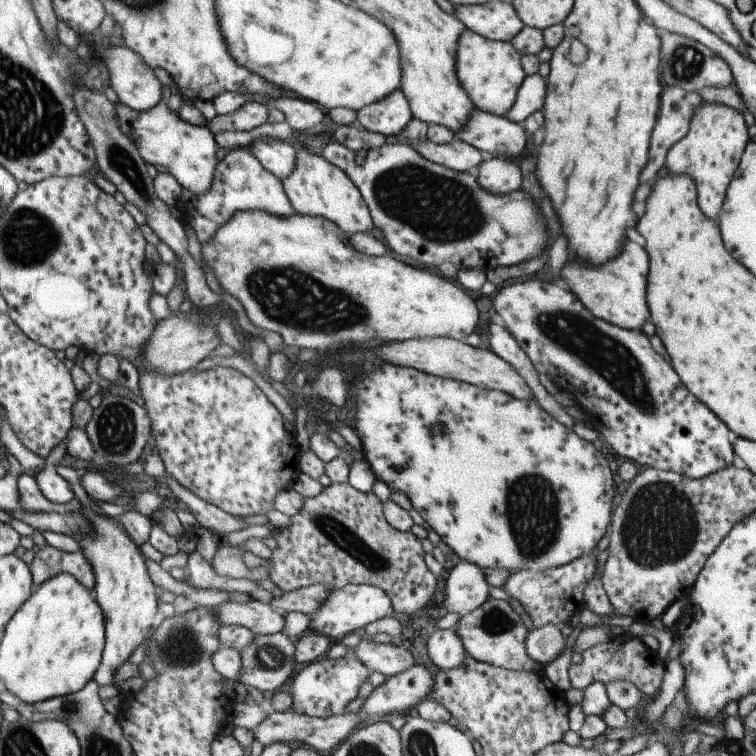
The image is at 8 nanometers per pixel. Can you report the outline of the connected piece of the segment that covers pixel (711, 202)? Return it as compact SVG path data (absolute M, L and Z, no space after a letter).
M703 102L691 116L687 132L669 147L665 156L667 172L683 172L695 182L697 206L709 220L715 220L717 212L720 212L726 188L737 168L741 153L751 140L747 136L742 115L725 104Z

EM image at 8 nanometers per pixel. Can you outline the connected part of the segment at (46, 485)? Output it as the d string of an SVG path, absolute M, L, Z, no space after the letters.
M65 438L44 457L45 466L41 470L32 473L39 492L53 504L67 504L73 497L73 491L67 480L59 476L55 472L55 468L58 466L59 460L65 454L67 455L67 448L65 448Z

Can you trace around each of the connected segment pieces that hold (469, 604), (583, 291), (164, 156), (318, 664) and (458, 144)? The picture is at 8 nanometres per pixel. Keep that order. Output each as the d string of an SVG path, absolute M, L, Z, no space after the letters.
M467 561L455 564L445 580L443 614L455 612L461 616L479 608L483 601L488 600L487 585L479 566Z
M627 242L625 252L615 258L613 262L607 262L603 268L587 270L579 268L577 262L565 264L561 270L563 280L573 290L573 294L579 298L579 302L599 320L617 325L627 330L635 330L643 326L647 320L647 302L645 302L645 286L647 286L647 254L641 246Z
M162 87L161 90L159 104L141 112L131 110L114 100L113 108L119 130L133 142L141 160L153 166L157 173L171 173L181 188L191 190L193 194L205 194L213 182L213 170L218 162L215 158L218 146L206 126L187 124L177 116L177 112L168 109L169 88Z
M351 649L342 657L329 659L323 656L322 659L303 666L283 689L291 696L290 710L293 712L313 718L327 718L343 713L345 706L357 696L359 687L368 678L368 673L367 668L355 658L355 652Z
M456 136L451 142L445 144L433 144L429 140L413 142L411 148L429 162L451 168L455 172L475 174L476 168L481 162L479 150L473 148L471 144L459 140Z

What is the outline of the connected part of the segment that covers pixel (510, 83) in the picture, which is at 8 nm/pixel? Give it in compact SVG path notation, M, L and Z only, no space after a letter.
M467 29L459 34L455 44L455 76L471 104L483 112L505 114L525 78L520 65L520 52L507 41L490 41Z

